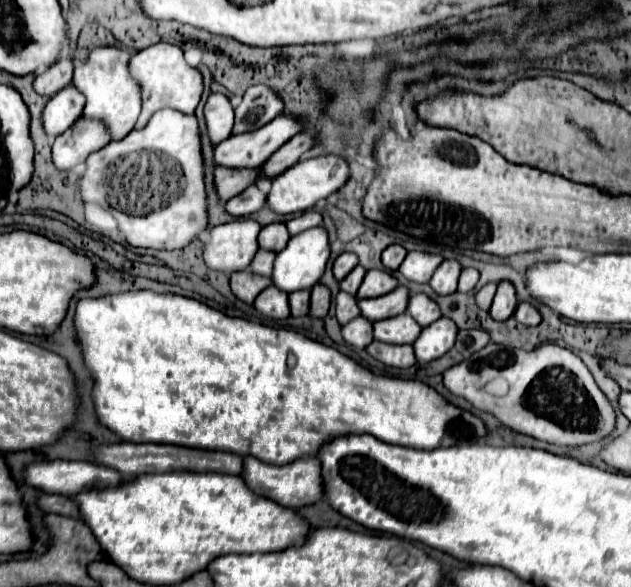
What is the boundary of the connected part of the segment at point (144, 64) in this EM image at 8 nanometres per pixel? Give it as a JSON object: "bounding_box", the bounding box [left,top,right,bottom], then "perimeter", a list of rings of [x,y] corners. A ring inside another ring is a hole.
{"bounding_box":[128,43,202,129],"perimeter":[[[156,43],[148,49],[134,53],[130,57],[128,67],[130,67],[132,79],[136,79],[136,83],[140,87],[140,93],[144,95],[142,113],[140,113],[134,129],[142,129],[158,109],[170,107],[180,113],[194,113],[194,109],[200,101],[200,95],[202,95],[202,75],[196,67],[190,67],[184,61],[180,47],[170,45],[170,43]]]}

